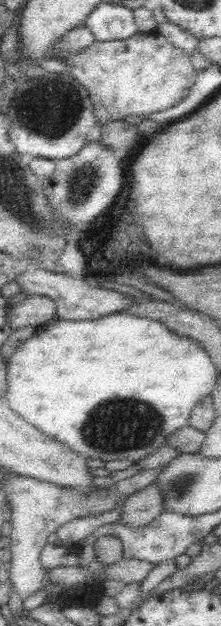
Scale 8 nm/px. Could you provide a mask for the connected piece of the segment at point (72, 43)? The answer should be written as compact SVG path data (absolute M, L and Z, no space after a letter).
M78 25L58 36L58 39L47 47L47 55L62 62L66 57L88 47L94 40L96 39L88 26Z

